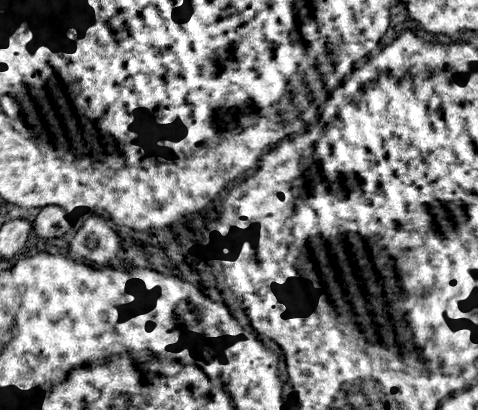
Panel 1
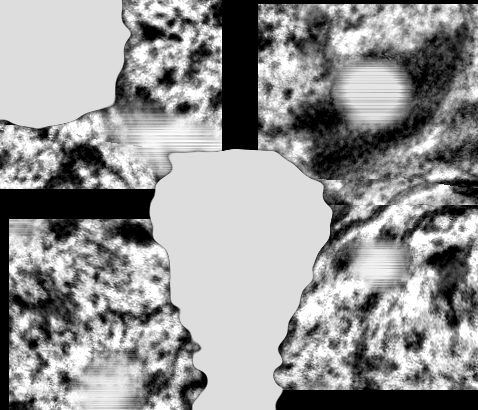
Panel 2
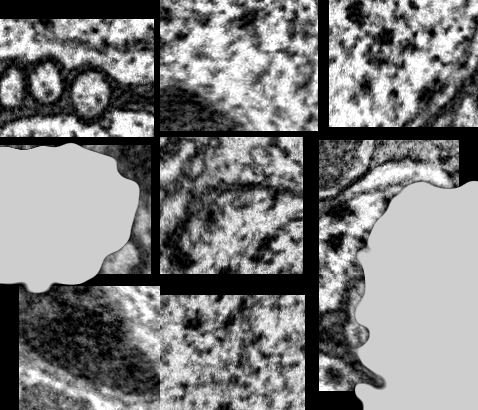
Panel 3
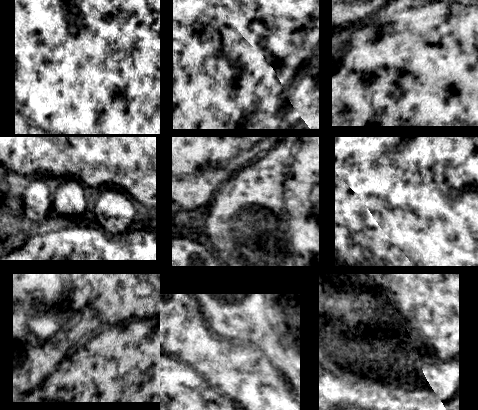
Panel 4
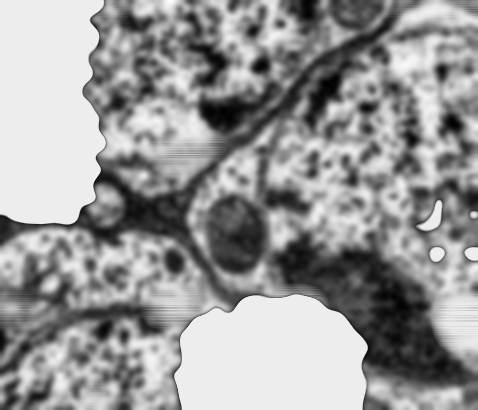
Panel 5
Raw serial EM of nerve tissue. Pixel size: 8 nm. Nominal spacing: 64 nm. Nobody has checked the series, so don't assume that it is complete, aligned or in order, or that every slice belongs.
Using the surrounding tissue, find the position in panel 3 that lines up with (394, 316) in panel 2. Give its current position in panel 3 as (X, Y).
(280, 218)

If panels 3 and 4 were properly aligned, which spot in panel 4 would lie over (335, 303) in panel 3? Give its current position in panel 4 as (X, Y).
(203, 204)

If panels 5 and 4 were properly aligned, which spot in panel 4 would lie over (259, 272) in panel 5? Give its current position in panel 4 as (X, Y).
(250, 303)

